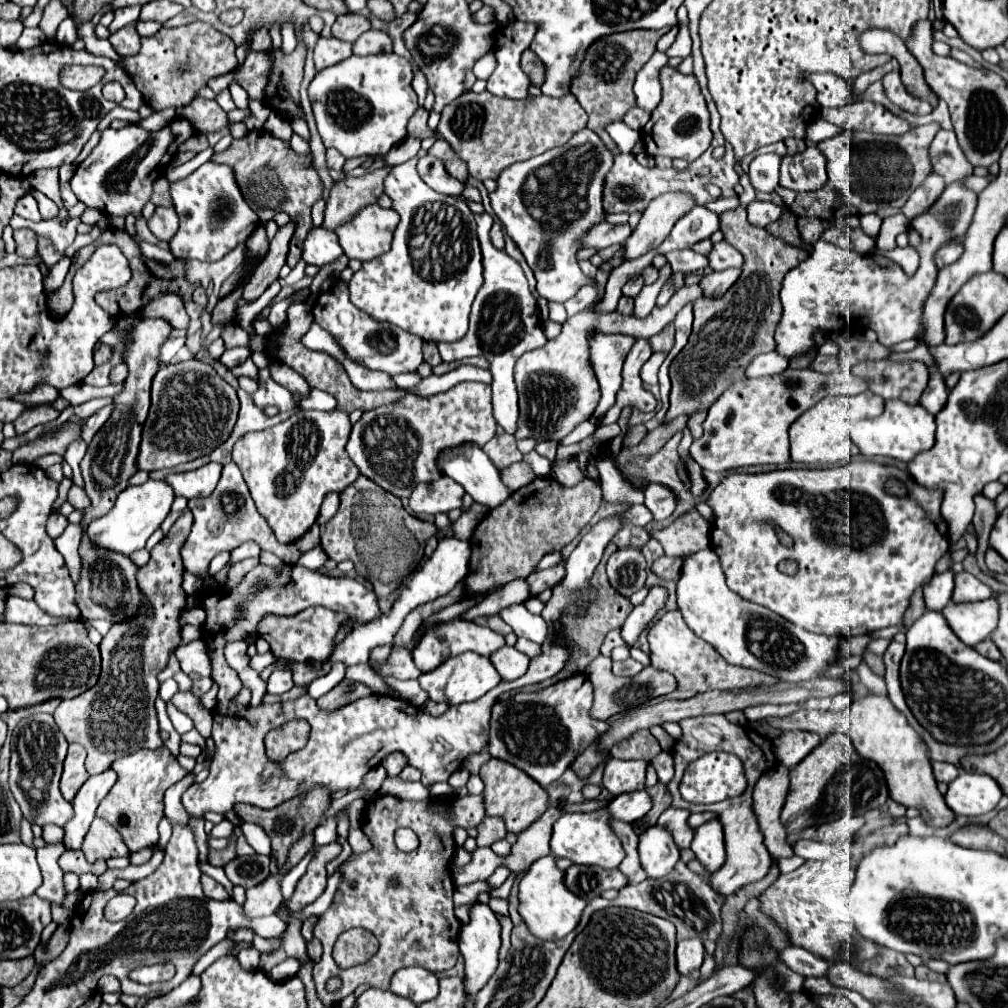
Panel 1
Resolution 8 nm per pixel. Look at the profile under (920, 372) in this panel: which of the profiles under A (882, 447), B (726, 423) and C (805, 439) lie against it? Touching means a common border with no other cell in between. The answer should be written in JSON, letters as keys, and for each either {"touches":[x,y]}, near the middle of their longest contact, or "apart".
{"A":{"touches":[902,400]},"B":{"touches":[861,378]},"C":{"touches":[876,394]}}

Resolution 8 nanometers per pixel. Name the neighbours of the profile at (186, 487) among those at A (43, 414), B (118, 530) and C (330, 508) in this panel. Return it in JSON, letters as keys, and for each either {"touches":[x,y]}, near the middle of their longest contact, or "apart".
{"A":"apart","B":{"touches":[172,487]},"C":"apart"}

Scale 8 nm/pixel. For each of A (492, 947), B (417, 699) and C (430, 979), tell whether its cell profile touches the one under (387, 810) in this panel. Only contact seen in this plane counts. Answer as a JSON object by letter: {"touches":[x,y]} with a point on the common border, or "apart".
{"A":{"touches":[458,940]},"B":"apart","C":{"touches":[407,967]}}

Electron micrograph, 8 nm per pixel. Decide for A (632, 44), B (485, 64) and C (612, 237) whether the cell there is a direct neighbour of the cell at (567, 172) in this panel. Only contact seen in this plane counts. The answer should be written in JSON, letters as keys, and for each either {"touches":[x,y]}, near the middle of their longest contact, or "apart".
{"A":{"touches":[601,139]},"B":"apart","C":{"touches":[588,230]}}

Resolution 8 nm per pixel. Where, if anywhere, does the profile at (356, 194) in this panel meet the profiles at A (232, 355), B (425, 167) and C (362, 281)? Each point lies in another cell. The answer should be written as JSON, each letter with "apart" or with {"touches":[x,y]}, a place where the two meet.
{"A":"apart","B":"apart","C":{"touches":[385,179]}}

